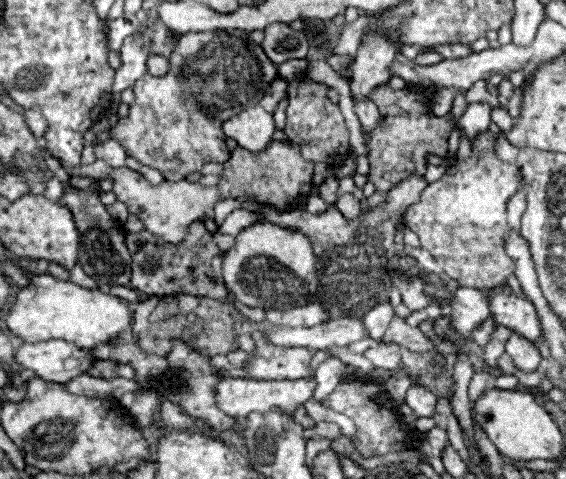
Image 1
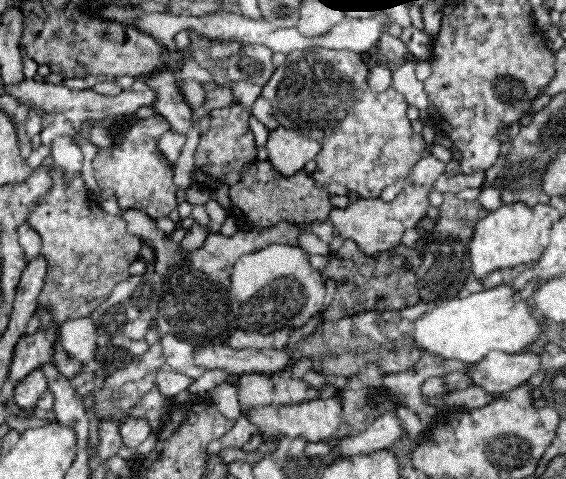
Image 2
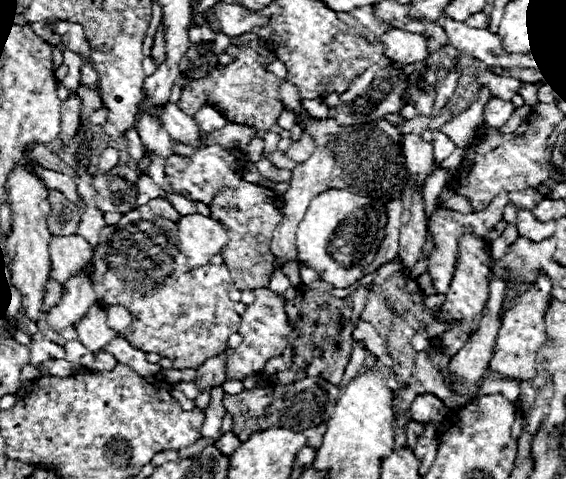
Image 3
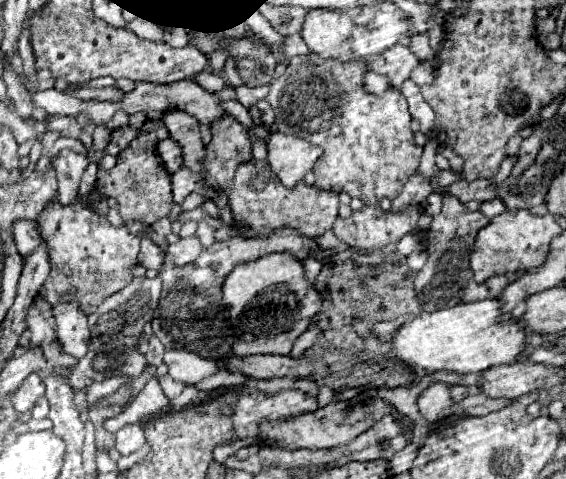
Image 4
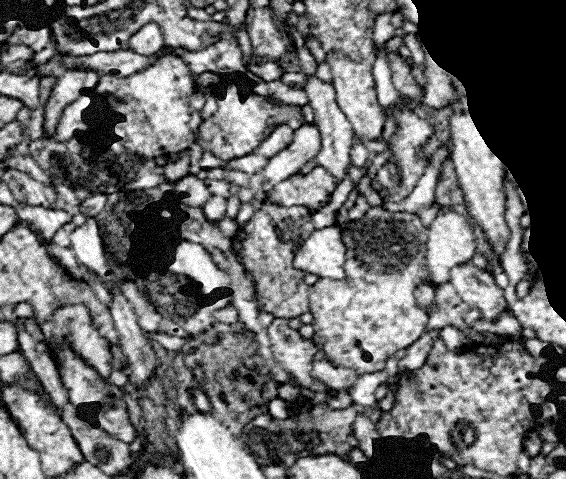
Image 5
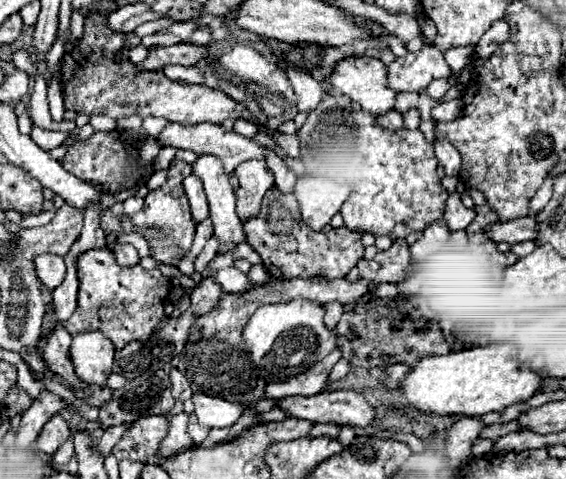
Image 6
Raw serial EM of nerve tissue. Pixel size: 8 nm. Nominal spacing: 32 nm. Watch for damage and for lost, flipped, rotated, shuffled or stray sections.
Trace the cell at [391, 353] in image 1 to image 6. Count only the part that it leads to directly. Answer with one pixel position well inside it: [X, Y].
[197, 433]

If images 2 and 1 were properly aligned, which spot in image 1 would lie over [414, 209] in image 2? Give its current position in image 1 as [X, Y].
[130, 193]

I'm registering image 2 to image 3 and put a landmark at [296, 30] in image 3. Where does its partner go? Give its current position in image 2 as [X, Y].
[72, 224]

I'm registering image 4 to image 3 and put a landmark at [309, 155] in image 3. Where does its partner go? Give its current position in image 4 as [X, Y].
[195, 255]

